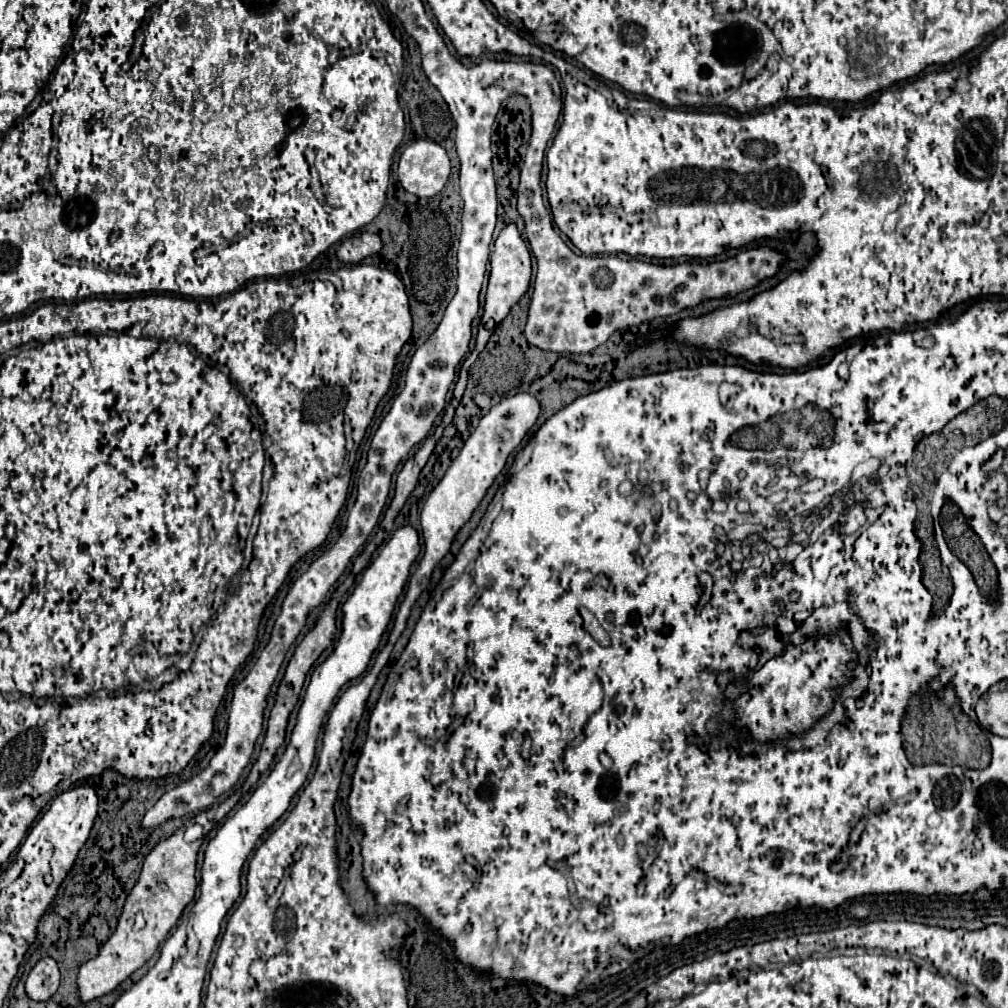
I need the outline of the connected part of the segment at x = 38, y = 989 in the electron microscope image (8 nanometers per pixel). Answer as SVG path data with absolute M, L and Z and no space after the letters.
M42 957L28 973L24 987L26 995L32 1001L48 1001L56 993L58 983L60 983L60 971L56 961L52 957Z

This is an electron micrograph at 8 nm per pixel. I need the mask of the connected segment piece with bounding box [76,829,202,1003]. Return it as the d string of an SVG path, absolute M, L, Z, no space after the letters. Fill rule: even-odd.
M178 829L170 837L156 843L156 847L146 855L140 871L140 879L126 897L114 935L110 935L110 939L100 945L94 959L80 965L76 987L82 1003L88 1003L92 999L98 999L114 991L124 979L128 979L136 969L140 969L154 955L158 945L166 939L168 931L176 925L184 907L194 899L194 891L196 891L194 873L196 873L196 855L200 845L202 841L186 843L182 839L182 829ZM136 911L144 913L148 925L140 931L132 931Z

